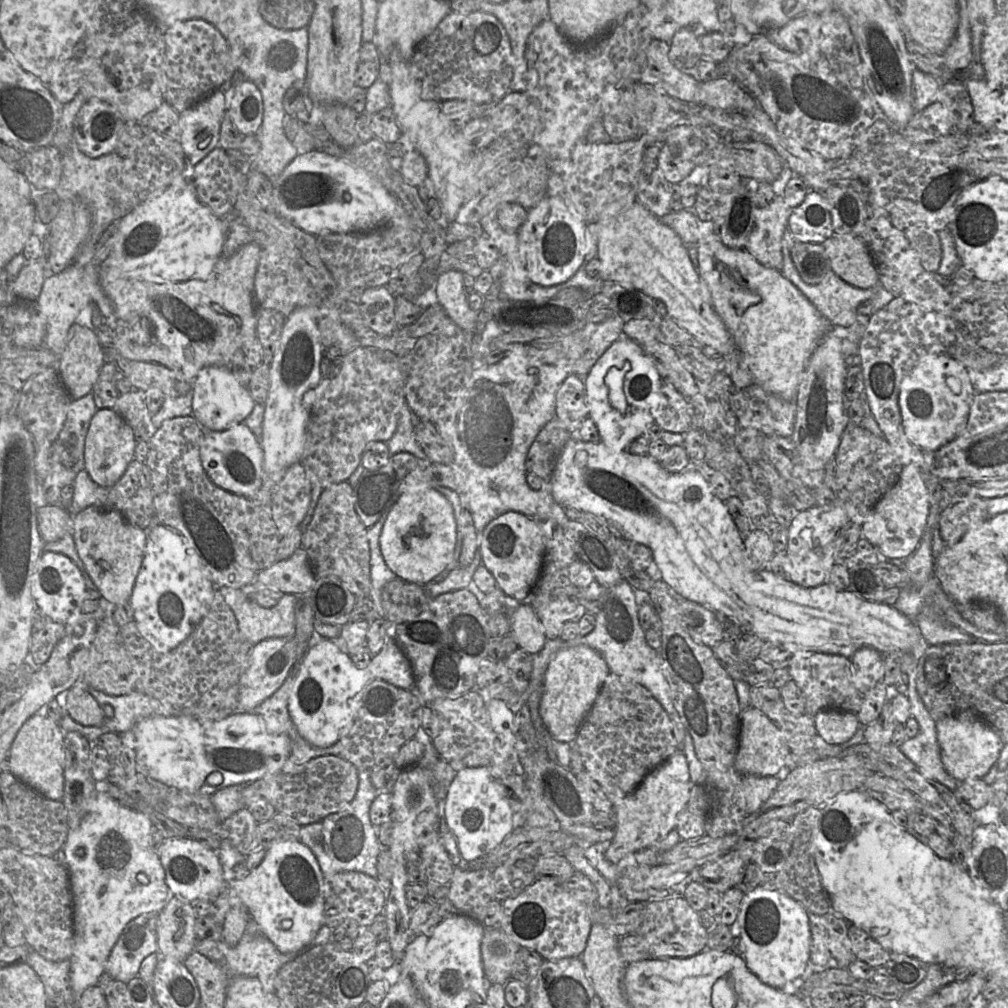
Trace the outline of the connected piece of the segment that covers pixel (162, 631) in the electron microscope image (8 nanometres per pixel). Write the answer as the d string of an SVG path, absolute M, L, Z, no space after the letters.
M157 522L147 529L144 557L129 602L138 631L155 651L166 653L189 637L208 611L215 589L193 546L176 529Z

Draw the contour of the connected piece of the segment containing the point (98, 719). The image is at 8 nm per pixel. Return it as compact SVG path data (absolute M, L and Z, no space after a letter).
M72 686L68 690L67 712L83 726L100 726L105 720L101 706L80 686Z

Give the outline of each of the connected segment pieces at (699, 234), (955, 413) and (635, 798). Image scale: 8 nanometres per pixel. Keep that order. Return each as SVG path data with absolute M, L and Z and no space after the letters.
M692 210L665 214L659 221L671 229L686 246L696 246L700 239L713 233L711 221L701 221Z
M944 354L921 357L903 378L898 395L906 436L923 452L939 449L964 428L975 393L968 370L957 360Z
M682 751L675 752L649 772L632 793L620 802L613 803L615 834L605 852L606 859L616 864L629 854L661 843L670 831L676 829L677 817L687 808L694 785L690 780L689 767Z

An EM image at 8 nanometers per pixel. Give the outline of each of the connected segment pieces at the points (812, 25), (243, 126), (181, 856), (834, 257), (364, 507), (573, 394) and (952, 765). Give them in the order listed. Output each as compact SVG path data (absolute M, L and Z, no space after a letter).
M802 13L779 29L765 31L769 39L788 52L808 54L819 60L822 18L815 13Z
M250 80L241 82L230 94L228 112L236 129L244 134L258 134L263 121L264 104L258 87Z
M189 837L165 838L159 849L159 859L165 872L168 888L181 901L191 903L208 900L213 902L227 887L217 855Z
M833 235L823 245L830 270L844 282L861 289L878 284L877 270L861 237Z
M407 452L391 455L387 464L376 470L365 470L353 488L354 508L364 526L371 528L382 516L386 508L396 500L398 490L404 478L422 461Z
M570 374L557 392L555 419L568 432L575 435L587 417L584 380L575 374Z
M959 712L936 721L937 739L944 768L958 782L983 779L996 764L1004 746L1000 735L977 713Z

